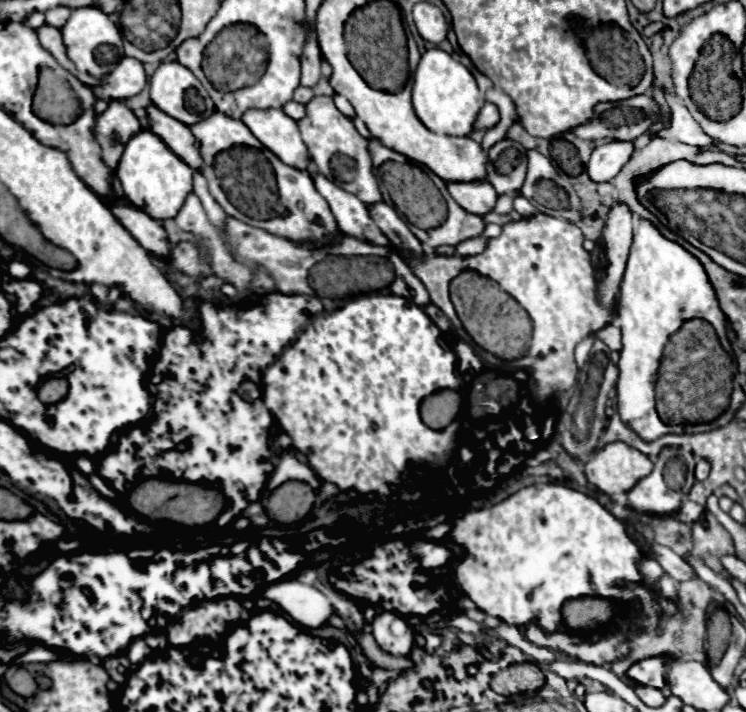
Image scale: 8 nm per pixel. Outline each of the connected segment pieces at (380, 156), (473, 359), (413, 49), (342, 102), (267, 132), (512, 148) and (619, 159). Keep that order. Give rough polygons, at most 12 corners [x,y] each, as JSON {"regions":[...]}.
{"regions":[[[370,140],[374,160],[406,160],[406,156],[386,148],[380,140]],[[456,342],[460,374],[474,372],[484,362],[466,342]],[[407,33],[409,67],[415,71],[421,58],[415,39]],[[335,94],[333,100],[342,114],[352,119],[354,108],[344,96]],[[248,110],[242,122],[284,164],[306,170],[310,154],[282,110]],[[500,140],[488,150],[488,182],[498,194],[522,188],[526,148]],[[632,142],[596,146],[586,172],[610,182],[630,160]]]}

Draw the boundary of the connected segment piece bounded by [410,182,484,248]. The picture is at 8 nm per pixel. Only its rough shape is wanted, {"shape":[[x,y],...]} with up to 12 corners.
{"shape":[[448,198],[448,218],[438,228],[410,230],[424,248],[456,246],[480,236],[482,218],[462,210]]}

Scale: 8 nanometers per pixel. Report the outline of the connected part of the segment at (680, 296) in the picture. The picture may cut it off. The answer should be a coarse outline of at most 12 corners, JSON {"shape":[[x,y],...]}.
{"shape":[[648,220],[620,283],[618,414],[642,440],[666,426],[664,344],[692,318],[726,318],[702,264]]}

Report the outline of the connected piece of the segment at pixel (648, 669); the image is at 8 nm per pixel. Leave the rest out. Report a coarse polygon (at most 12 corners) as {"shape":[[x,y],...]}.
{"shape":[[666,656],[630,666],[626,676],[638,686],[666,686]]}

